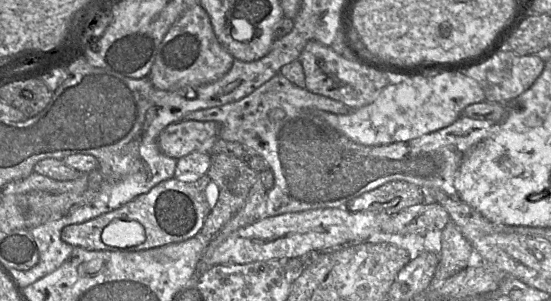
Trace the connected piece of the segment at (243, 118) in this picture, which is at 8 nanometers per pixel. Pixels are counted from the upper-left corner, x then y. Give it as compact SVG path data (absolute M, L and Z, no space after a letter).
M279 73L238 101L190 112L184 120L217 122L221 126L220 138L238 142L245 150L254 151L265 159L273 172L274 184L262 202L262 215L259 219L313 209L346 208L352 199L395 180L408 181L423 188L439 188L447 194L457 194L454 178L461 162L474 147L495 135L499 129L499 122L461 115L451 125L429 133L432 135L419 141L414 141L412 144L414 148L407 150L410 146L410 142L407 141L377 146L356 143L315 114L315 111L346 114L351 110L340 101L315 94L306 87L291 83Z

